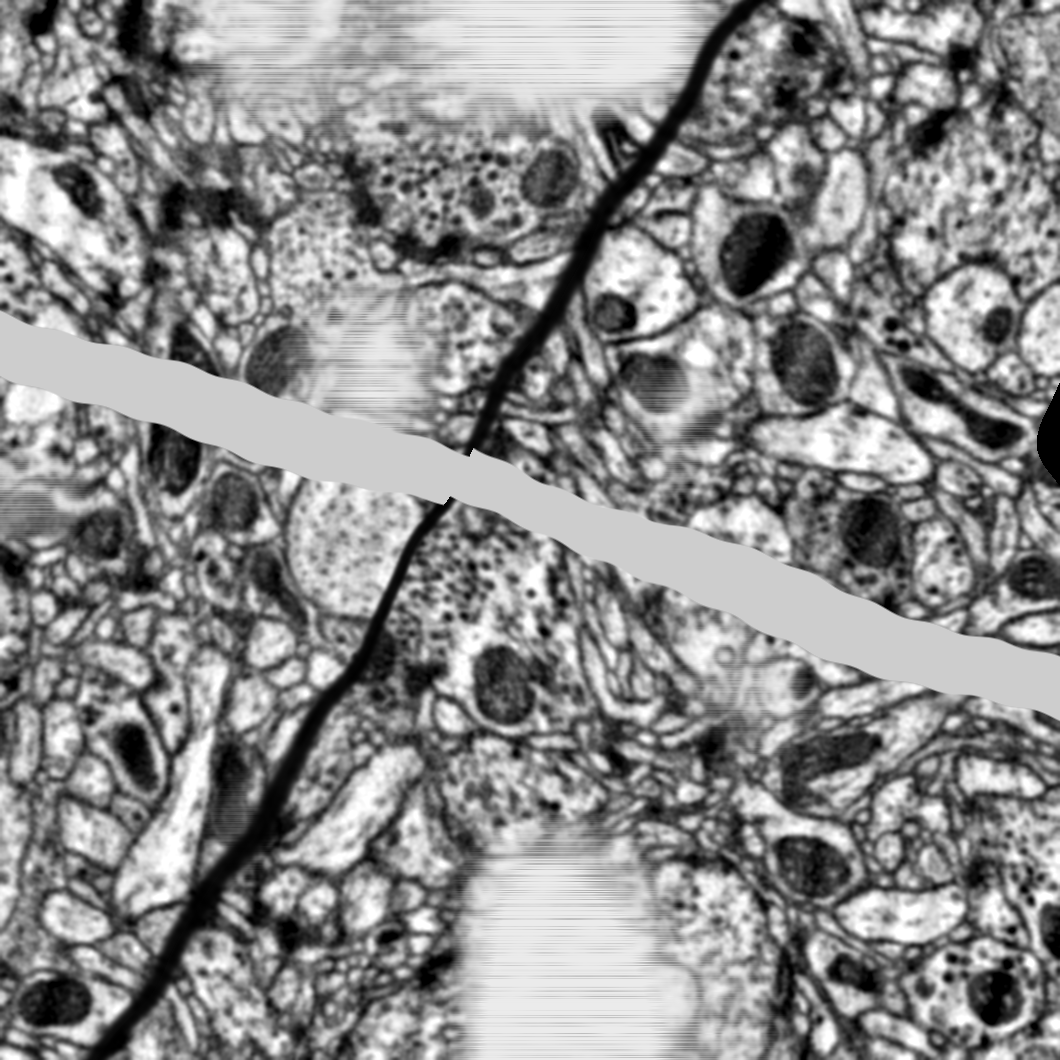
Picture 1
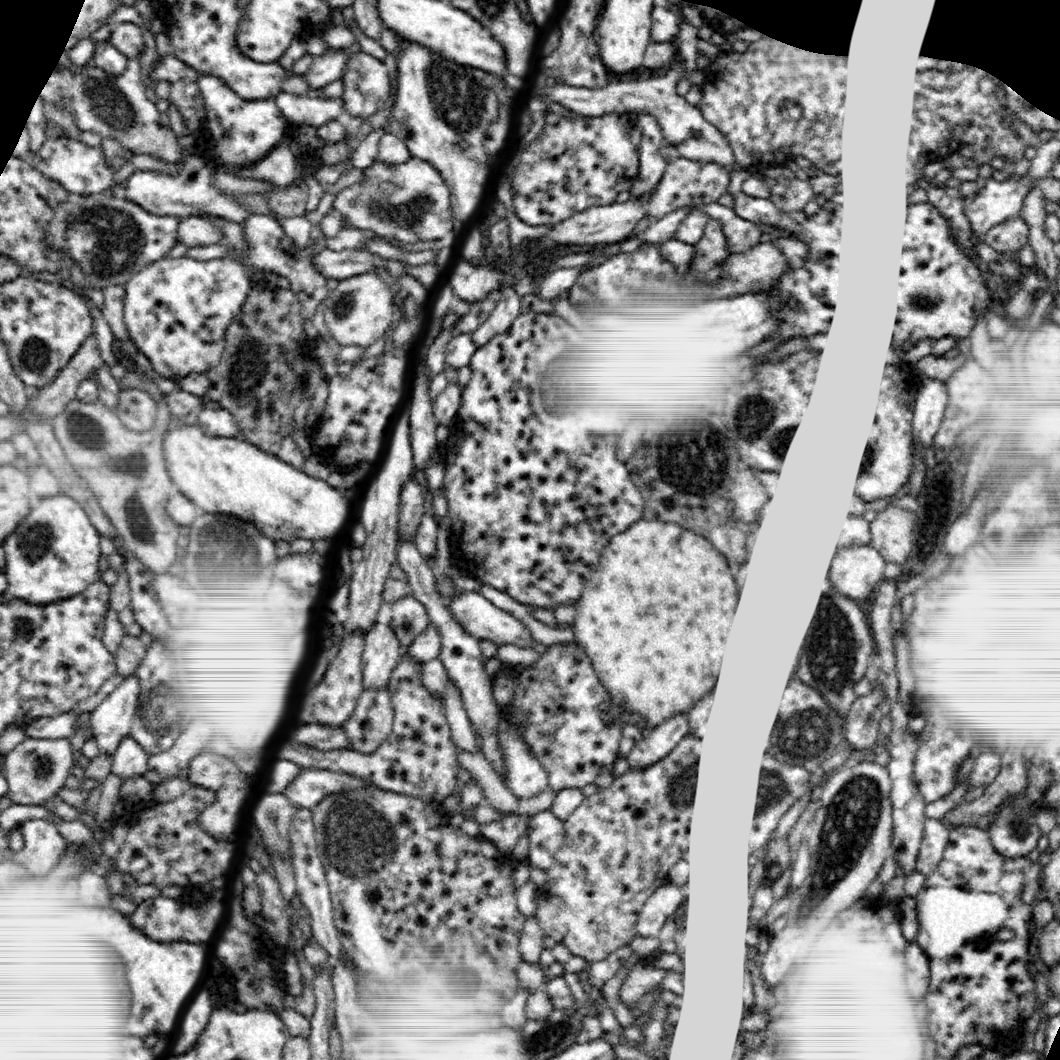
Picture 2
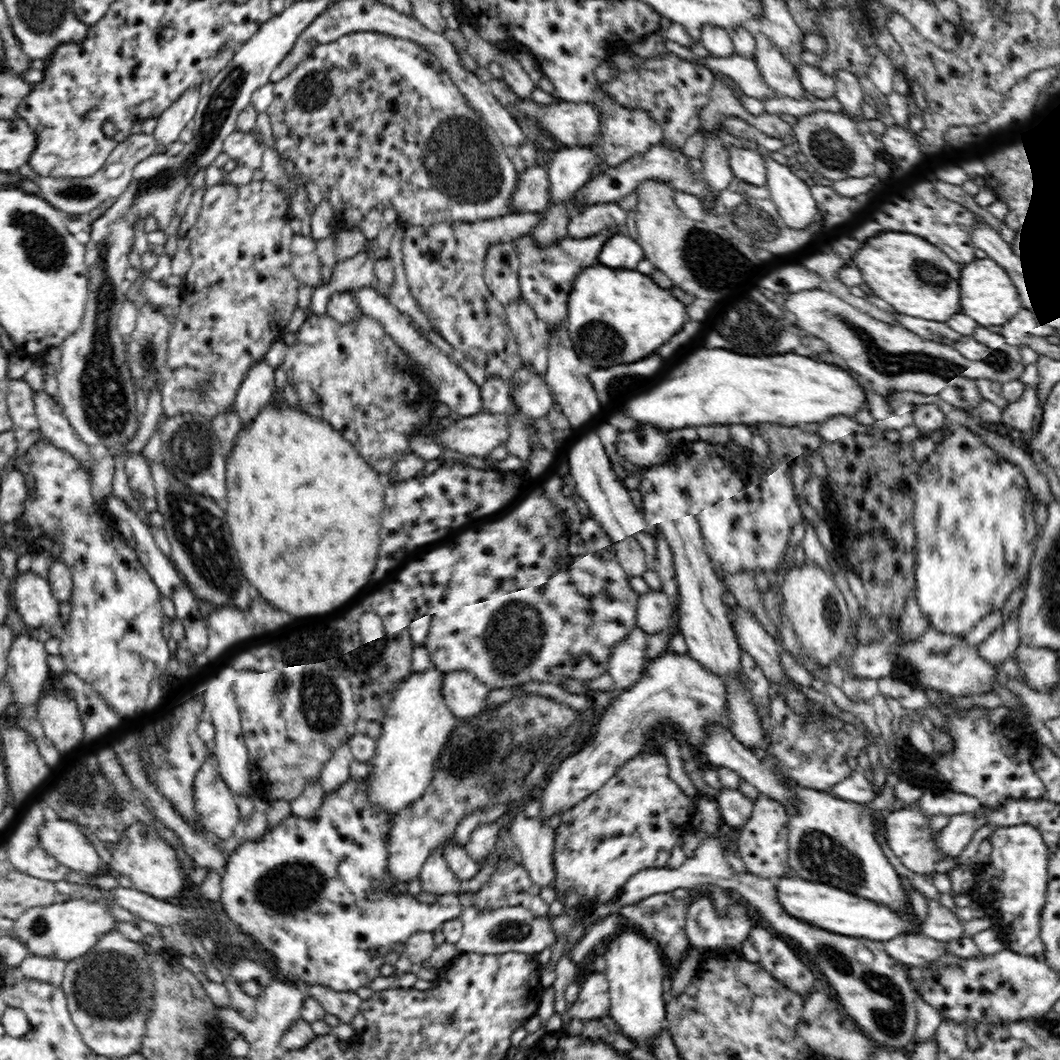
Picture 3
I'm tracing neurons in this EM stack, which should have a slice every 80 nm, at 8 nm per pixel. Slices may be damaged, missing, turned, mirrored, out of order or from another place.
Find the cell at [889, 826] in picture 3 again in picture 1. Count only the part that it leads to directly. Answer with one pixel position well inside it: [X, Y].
[891, 851]

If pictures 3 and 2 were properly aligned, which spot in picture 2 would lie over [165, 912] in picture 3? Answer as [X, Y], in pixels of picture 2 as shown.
[1054, 313]

